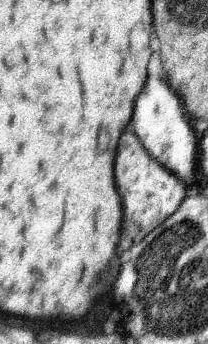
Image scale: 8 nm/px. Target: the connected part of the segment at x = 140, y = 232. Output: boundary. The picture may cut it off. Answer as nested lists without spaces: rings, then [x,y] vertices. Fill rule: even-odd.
[[[129,125],[125,127],[125,133],[121,135],[117,145],[115,185],[123,203],[123,221],[121,221],[123,225],[117,253],[123,253],[125,249],[130,249],[134,244],[141,242],[153,229],[173,216],[181,203],[192,193],[177,175],[149,156],[133,133],[133,129],[129,129]]]

